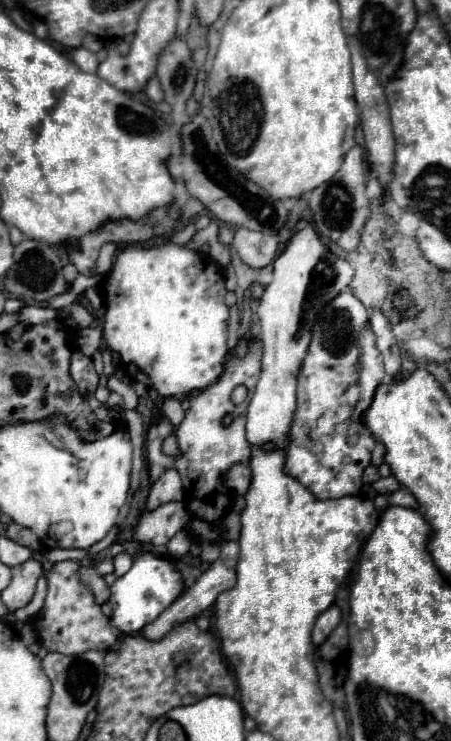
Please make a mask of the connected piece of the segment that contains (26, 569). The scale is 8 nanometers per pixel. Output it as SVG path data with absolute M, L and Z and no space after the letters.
M27 560L19 566L13 566L13 580L11 584L1 592L1 600L5 602L9 612L15 612L23 606L27 606L35 594L37 578L44 570L37 560Z

